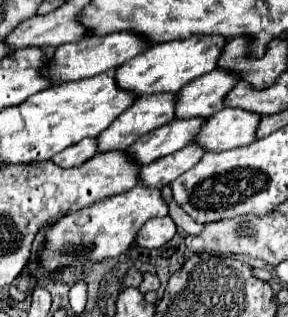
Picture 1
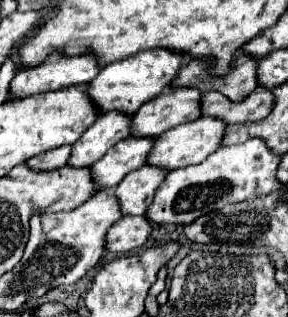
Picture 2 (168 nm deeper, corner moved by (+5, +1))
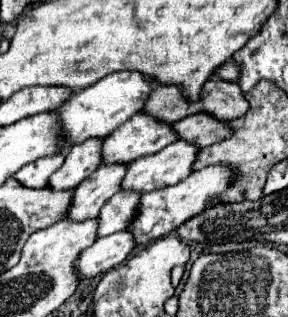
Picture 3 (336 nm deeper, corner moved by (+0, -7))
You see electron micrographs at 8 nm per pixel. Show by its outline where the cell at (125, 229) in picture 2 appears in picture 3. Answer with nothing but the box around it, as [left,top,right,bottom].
[74,230,134,280]

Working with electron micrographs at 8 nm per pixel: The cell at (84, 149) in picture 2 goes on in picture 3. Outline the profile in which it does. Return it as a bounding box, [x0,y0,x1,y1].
[48,140,102,190]

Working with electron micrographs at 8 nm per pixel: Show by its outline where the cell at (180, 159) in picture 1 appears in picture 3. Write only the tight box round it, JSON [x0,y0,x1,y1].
[98,192,140,238]

